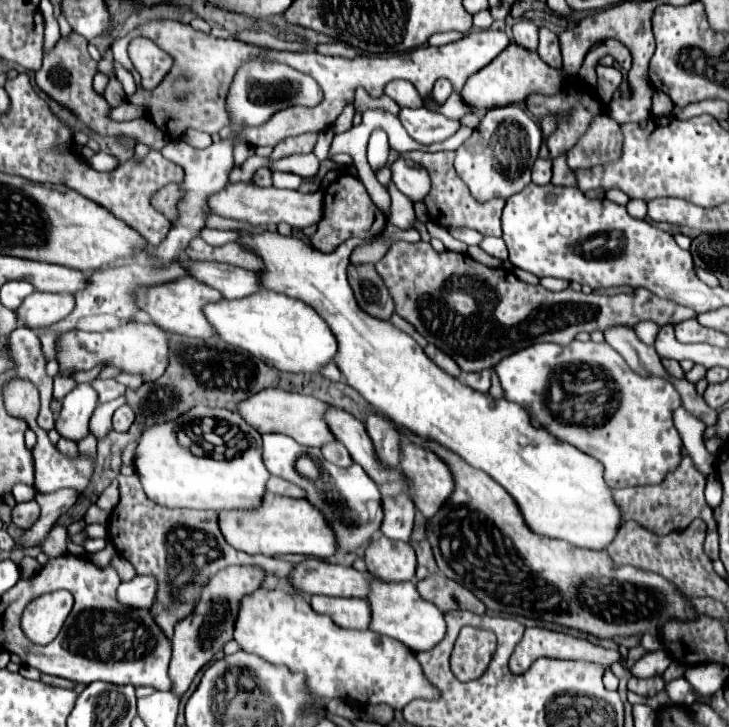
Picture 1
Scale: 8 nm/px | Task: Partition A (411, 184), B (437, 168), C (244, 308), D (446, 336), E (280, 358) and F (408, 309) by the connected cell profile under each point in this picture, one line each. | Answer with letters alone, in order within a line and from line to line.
A
B
C E
D F

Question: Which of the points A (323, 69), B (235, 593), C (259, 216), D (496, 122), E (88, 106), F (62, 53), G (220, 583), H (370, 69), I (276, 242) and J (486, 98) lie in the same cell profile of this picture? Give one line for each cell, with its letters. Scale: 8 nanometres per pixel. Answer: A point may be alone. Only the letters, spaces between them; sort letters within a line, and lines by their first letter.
A H
B G
C
D
E F
I
J

